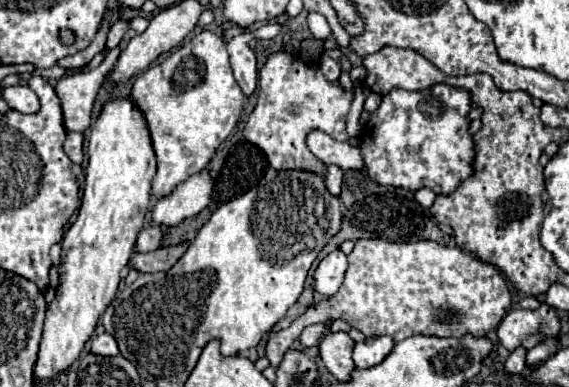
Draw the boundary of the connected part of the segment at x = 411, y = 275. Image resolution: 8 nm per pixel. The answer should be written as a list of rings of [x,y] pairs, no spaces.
[[[374,238],[356,240],[352,254],[348,254],[348,264],[346,278],[332,298],[310,306],[286,330],[270,334],[266,358],[272,368],[280,366],[286,350],[294,348],[294,342],[306,326],[328,318],[346,320],[364,336],[386,334],[394,342],[414,334],[448,338],[472,332],[474,336],[484,336],[500,324],[512,304],[508,284],[494,266],[478,260],[470,252],[440,246],[430,240],[408,244]]]

